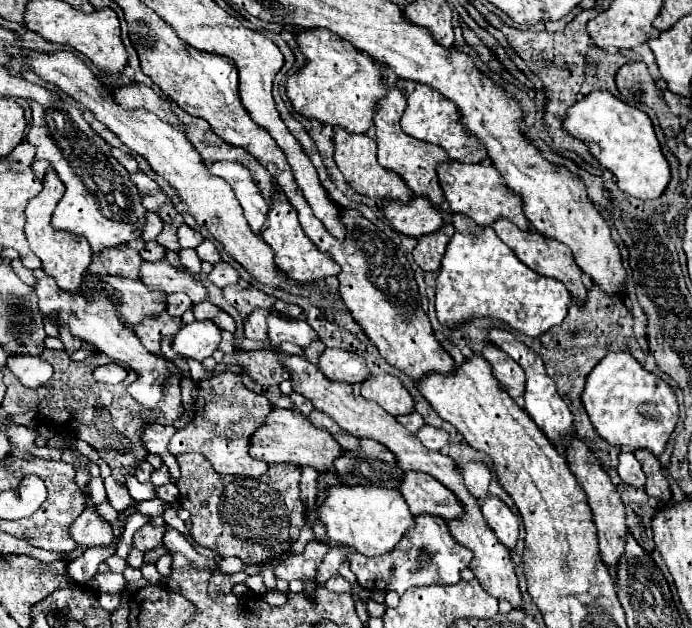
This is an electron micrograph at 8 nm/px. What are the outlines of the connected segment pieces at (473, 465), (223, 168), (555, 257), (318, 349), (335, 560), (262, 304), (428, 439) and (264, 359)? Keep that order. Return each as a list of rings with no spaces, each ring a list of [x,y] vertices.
[[[469,462],[469,464],[459,466],[459,470],[463,474],[463,480],[465,480],[467,490],[477,500],[483,500],[487,496],[487,488],[489,488],[489,482],[491,482],[489,468],[485,464],[481,464],[481,462]]]
[[[215,162],[209,166],[209,172],[231,184],[235,198],[243,208],[247,224],[251,226],[253,234],[259,234],[263,230],[269,204],[265,202],[261,190],[253,182],[253,174],[239,162]]]
[[[497,220],[497,222],[493,224],[493,230],[495,230],[497,236],[517,254],[517,258],[519,258],[525,266],[529,266],[531,270],[535,270],[535,272],[539,272],[539,274],[543,274],[543,276],[547,276],[547,278],[555,278],[555,280],[563,282],[565,288],[571,292],[571,296],[575,296],[581,306],[585,304],[585,300],[587,300],[587,288],[583,286],[583,282],[581,282],[581,270],[579,270],[579,266],[575,264],[573,254],[571,254],[571,250],[569,250],[565,244],[555,242],[555,240],[549,240],[549,238],[541,236],[539,232],[531,232],[531,230],[529,230],[529,232],[523,232],[523,230],[519,230],[513,222],[509,222],[509,220]]]
[[[314,342],[308,347],[304,348],[305,356],[312,364],[318,366],[319,356],[321,356],[323,350],[325,350],[326,346],[321,342]]]
[[[331,548],[327,554],[325,554],[325,558],[323,558],[323,562],[319,564],[319,568],[317,568],[317,584],[325,584],[333,574],[337,574],[337,570],[339,570],[339,564],[343,562],[343,558],[347,558],[347,552],[351,552],[349,548]]]
[[[239,284],[225,286],[223,296],[241,312],[241,316],[251,314],[255,308],[271,310],[275,304],[275,296],[269,296],[269,294],[265,294],[253,286],[247,286],[247,288],[241,288]]]
[[[423,426],[415,436],[425,444],[425,448],[437,450],[437,452],[447,448],[447,444],[449,444],[449,434],[445,430],[431,428],[431,426]]]
[[[253,350],[253,352],[233,352],[225,354],[223,362],[215,366],[215,372],[233,372],[237,368],[245,372],[253,382],[261,386],[279,386],[289,378],[289,372],[279,364],[279,356],[273,350]]]

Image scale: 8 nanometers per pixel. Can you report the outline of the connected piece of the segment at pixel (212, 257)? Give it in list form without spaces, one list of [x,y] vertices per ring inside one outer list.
[[[203,240],[203,242],[195,248],[195,252],[197,252],[197,256],[199,256],[201,260],[211,262],[211,264],[217,264],[217,262],[221,260],[221,256],[219,256],[219,252],[217,252],[217,248],[215,248],[215,244],[213,244],[211,240]]]

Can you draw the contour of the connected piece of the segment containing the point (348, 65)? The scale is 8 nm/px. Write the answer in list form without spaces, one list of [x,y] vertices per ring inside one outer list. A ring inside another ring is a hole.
[[[329,30],[301,32],[297,34],[297,42],[307,56],[307,64],[287,80],[287,98],[295,112],[307,120],[343,128],[351,134],[367,134],[373,126],[377,102],[387,94],[387,86],[381,84],[381,72],[373,58],[355,50],[353,44],[349,46],[349,42],[343,42]]]

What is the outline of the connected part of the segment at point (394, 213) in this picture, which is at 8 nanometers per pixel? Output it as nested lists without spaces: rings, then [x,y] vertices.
[[[415,196],[409,204],[389,202],[385,204],[383,214],[395,232],[411,238],[431,234],[445,224],[439,208],[431,202],[425,202],[423,196]]]

